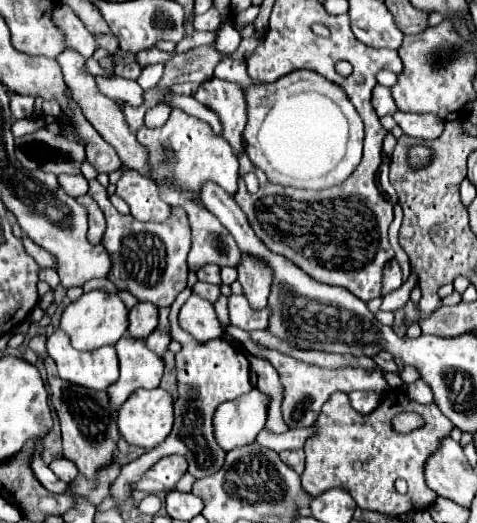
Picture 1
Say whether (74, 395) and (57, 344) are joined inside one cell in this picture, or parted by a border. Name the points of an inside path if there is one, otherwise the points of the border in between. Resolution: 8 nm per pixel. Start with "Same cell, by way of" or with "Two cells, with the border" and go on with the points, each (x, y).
Two cells, with the border (48, 337), (47, 352), (55, 361), (61, 380), (66, 380), (77, 386), (84, 386), (89, 388), (89, 390), (107, 391)

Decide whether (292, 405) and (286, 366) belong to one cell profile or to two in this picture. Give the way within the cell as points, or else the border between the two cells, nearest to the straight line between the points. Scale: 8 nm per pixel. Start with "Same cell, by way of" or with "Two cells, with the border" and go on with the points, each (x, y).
Same cell, by way of (296, 384)

